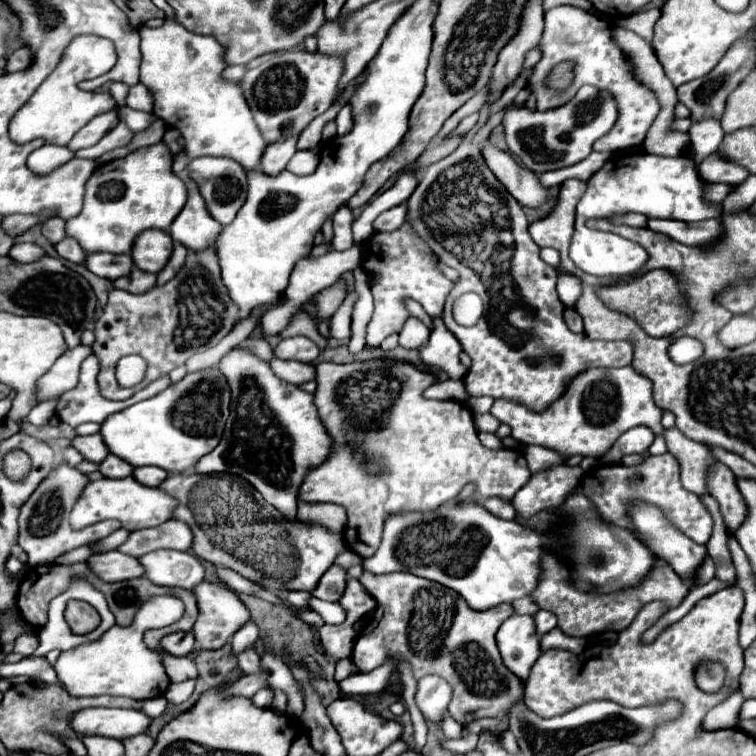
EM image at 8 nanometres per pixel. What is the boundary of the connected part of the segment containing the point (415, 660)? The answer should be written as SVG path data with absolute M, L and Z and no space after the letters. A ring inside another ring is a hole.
M363 571L359 577L361 585L375 597L377 605L383 605L383 615L379 619L371 619L365 629L359 633L355 649L353 649L353 663L361 673L369 673L371 669L391 661L393 673L387 679L385 691L399 695L403 691L403 683L399 677L399 663L407 661L411 665L413 677L419 681L425 675L439 675L445 677L445 681L453 689L453 699L449 703L449 713L453 719L461 725L469 725L475 719L491 717L499 721L499 733L505 733L509 729L509 709L519 705L523 701L523 681L511 673L505 663L501 661L501 653L495 643L495 633L499 625L510 617L513 607L509 603L497 605L487 611L473 611L453 589L447 589L439 583L433 583L429 579L421 579L413 573L397 573L397 575L375 575L369 571Z

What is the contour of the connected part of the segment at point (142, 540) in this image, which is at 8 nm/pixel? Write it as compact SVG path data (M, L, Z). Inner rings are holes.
M165 521L157 527L139 529L133 531L127 541L119 547L121 553L131 557L141 557L149 551L157 549L177 549L177 551L189 551L191 549L191 529L183 521Z

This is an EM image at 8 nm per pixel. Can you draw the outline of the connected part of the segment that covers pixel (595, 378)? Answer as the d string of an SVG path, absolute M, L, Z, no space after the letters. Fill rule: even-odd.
M591 367L579 373L567 387L567 391L549 405L549 409L533 411L527 405L511 399L495 399L491 415L511 427L511 437L525 445L541 445L559 451L561 455L585 455L599 459L611 445L631 427L645 425L655 435L663 433L661 409L653 401L651 381L625 367Z

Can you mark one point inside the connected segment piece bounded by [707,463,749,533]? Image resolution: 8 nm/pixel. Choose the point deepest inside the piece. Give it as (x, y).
(722, 488)

